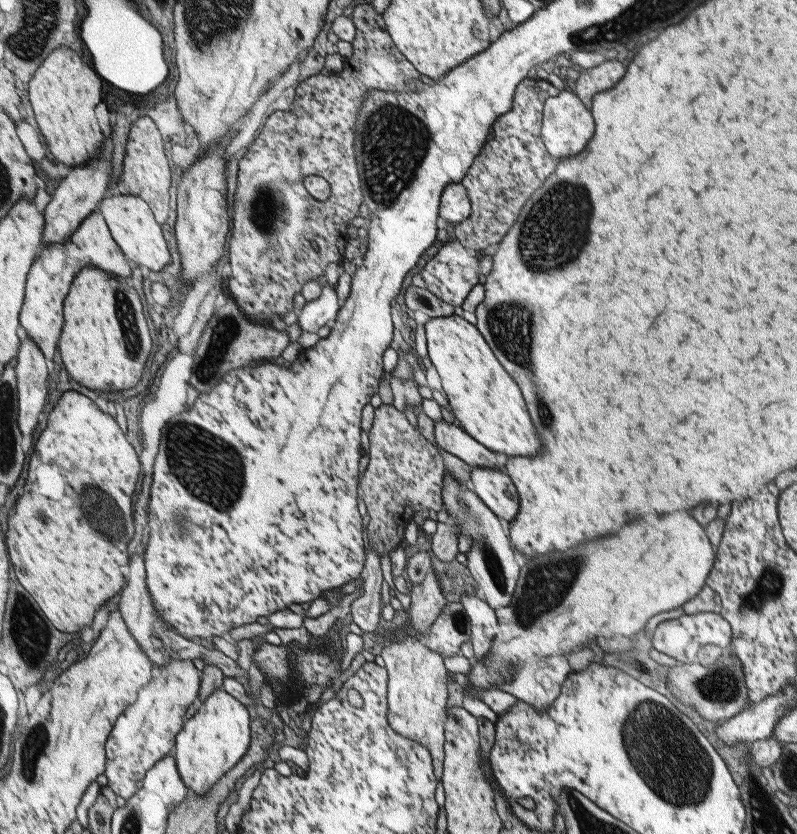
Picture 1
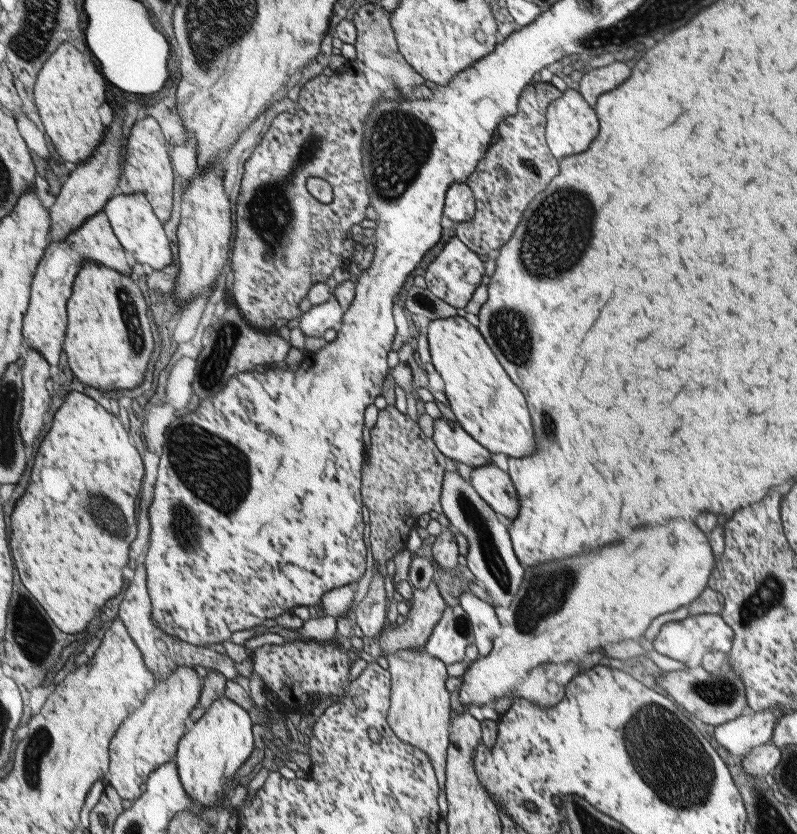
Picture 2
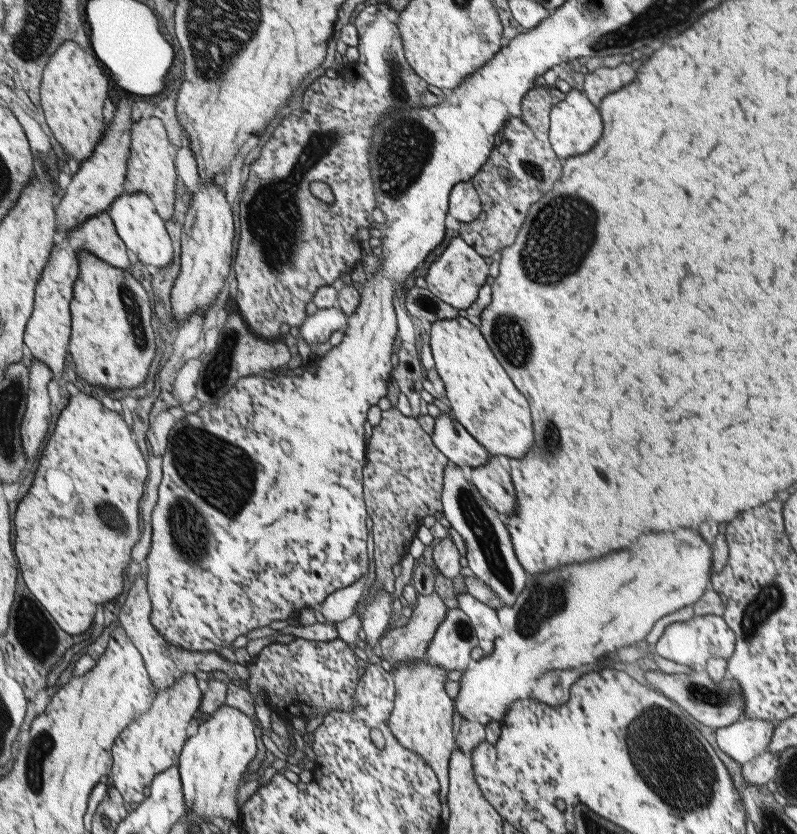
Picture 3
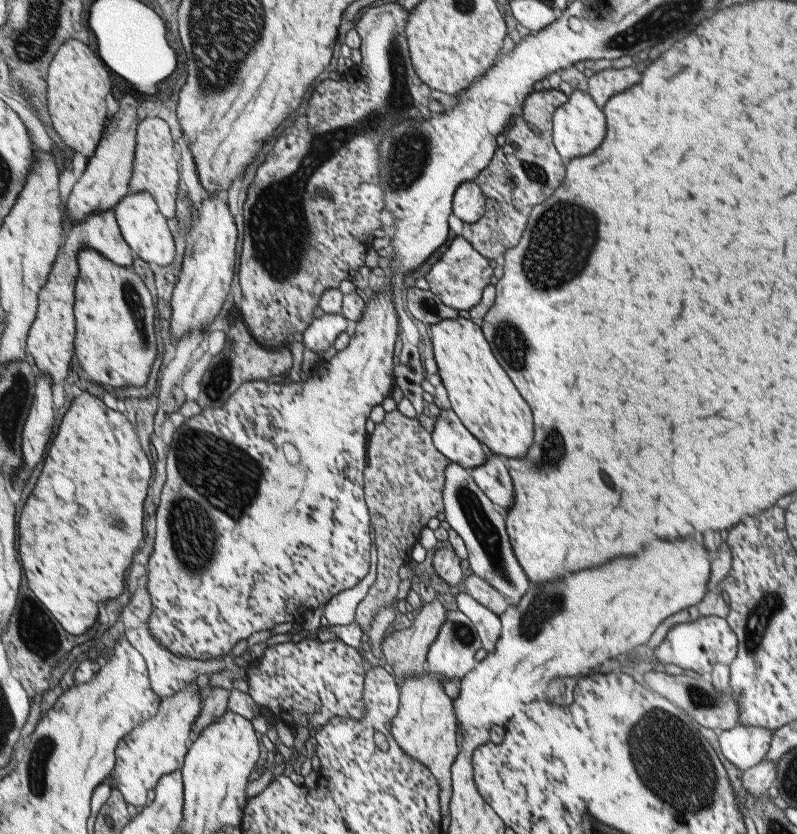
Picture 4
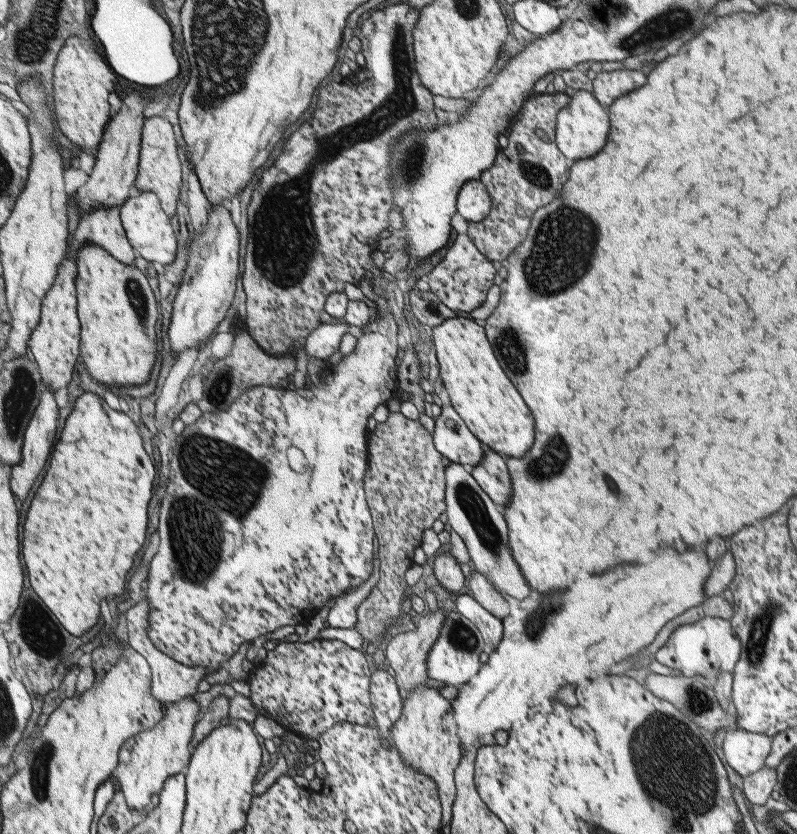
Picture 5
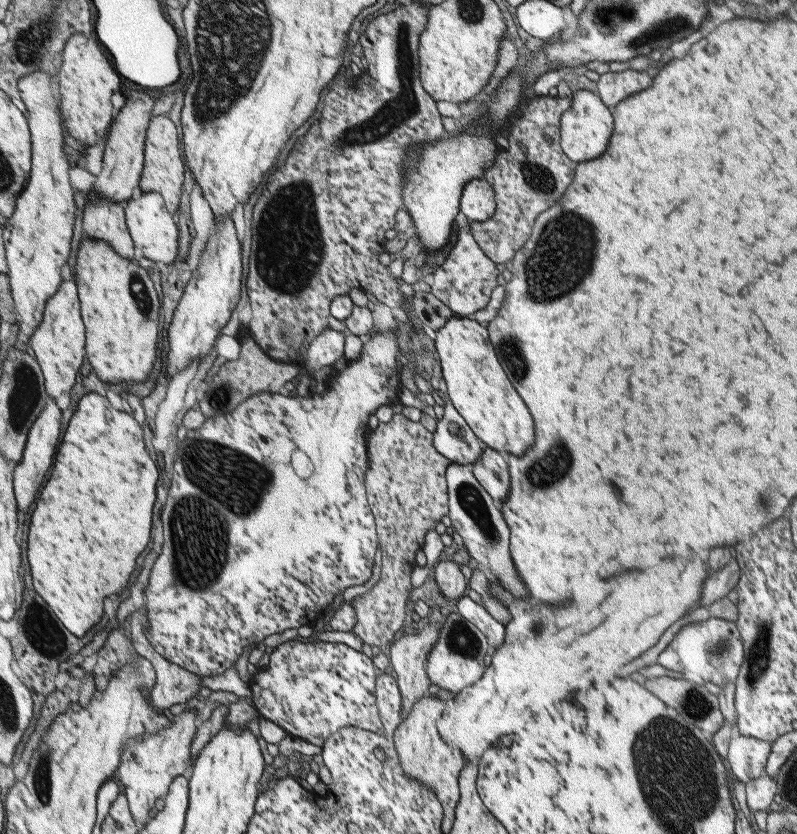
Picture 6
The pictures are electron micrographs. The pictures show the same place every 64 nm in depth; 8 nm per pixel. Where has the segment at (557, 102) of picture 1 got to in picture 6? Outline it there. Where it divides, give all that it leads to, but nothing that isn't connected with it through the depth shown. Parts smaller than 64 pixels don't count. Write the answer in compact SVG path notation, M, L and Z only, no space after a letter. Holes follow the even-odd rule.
M575 91L570 97L571 106L562 113L560 119L560 148L569 162L579 163L593 160L603 154L609 137L613 133L611 108L606 106L596 93Z

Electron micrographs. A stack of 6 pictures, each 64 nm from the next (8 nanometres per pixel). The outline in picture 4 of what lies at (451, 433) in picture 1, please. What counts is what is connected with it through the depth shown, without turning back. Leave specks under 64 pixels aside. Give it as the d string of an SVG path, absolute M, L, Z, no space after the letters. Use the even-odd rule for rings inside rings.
M440 410L440 414L434 419L433 430L431 430L432 443L440 453L444 453L448 459L462 466L466 470L483 464L486 459L485 447L462 425L458 416L451 410Z

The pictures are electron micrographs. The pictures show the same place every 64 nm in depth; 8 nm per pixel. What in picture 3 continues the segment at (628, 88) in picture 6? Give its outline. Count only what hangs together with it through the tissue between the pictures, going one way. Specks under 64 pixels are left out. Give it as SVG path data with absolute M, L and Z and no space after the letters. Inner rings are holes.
M624 63L613 68L599 67L590 73L585 72L581 92L597 106L605 95L629 84L635 76L631 66Z

